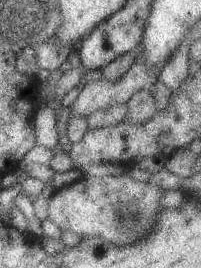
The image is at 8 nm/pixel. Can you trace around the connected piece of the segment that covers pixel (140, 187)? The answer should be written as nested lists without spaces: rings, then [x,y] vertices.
[[[83,176],[79,181],[73,182],[68,186],[59,188],[53,193],[48,201],[47,219],[52,221],[61,231],[67,230],[82,237],[97,236],[116,246],[132,244],[139,238],[146,236],[152,229],[154,219],[158,211],[162,208],[159,206],[158,199],[161,190],[149,182],[140,182],[123,176]]]

